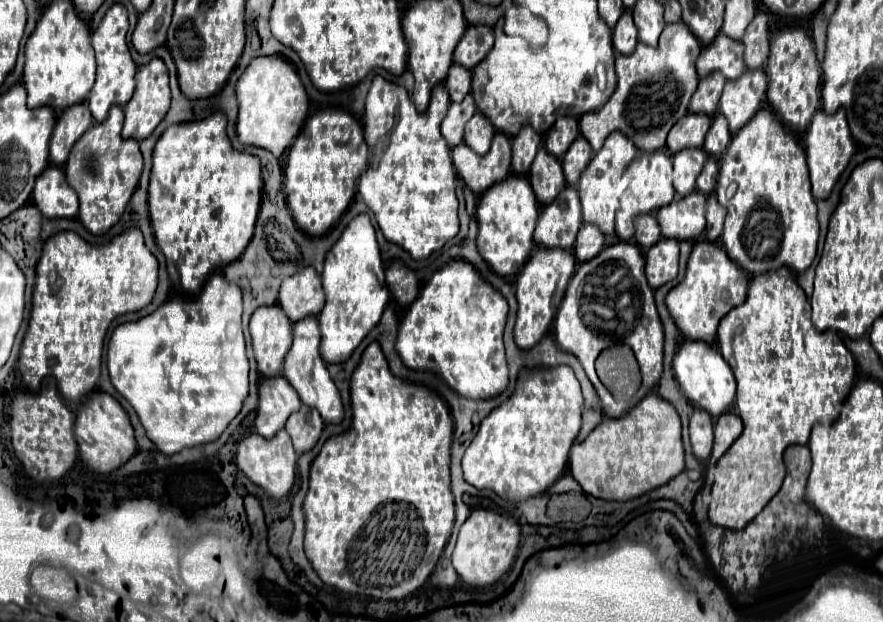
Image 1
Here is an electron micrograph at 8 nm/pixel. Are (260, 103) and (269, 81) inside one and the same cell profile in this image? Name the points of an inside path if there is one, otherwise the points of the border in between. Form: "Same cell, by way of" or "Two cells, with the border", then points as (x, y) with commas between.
Same cell, by way of (266, 92)

